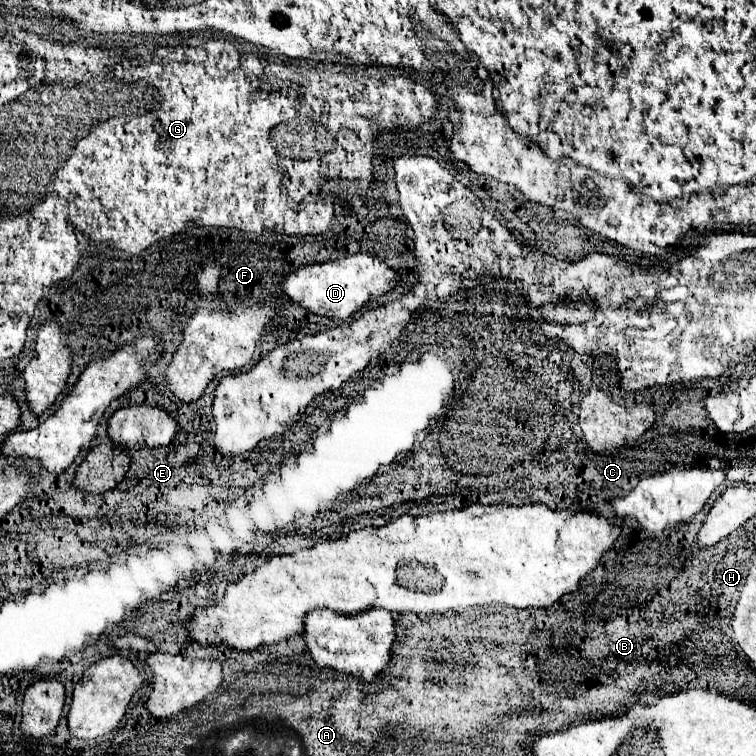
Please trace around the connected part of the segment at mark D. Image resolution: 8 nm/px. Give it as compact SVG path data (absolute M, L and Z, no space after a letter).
M354 254L334 262L300 266L298 270L284 276L276 288L280 294L288 296L294 304L312 314L326 318L350 318L368 302L370 296L386 294L396 286L396 282L396 274L382 260L368 254Z

